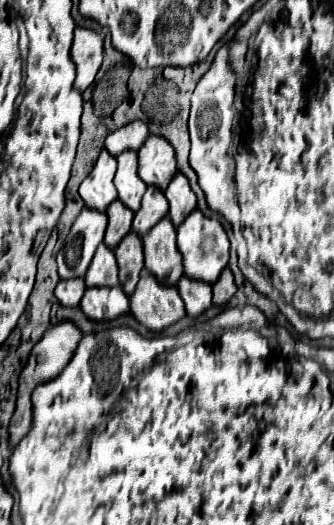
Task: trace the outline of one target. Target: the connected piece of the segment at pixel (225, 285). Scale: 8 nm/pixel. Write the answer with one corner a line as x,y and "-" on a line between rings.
226,267
218,281
212,285
212,291
214,291
214,303
216,305
224,305
226,301
230,301
230,297
236,293
236,285
234,285
234,277
232,277
232,271

